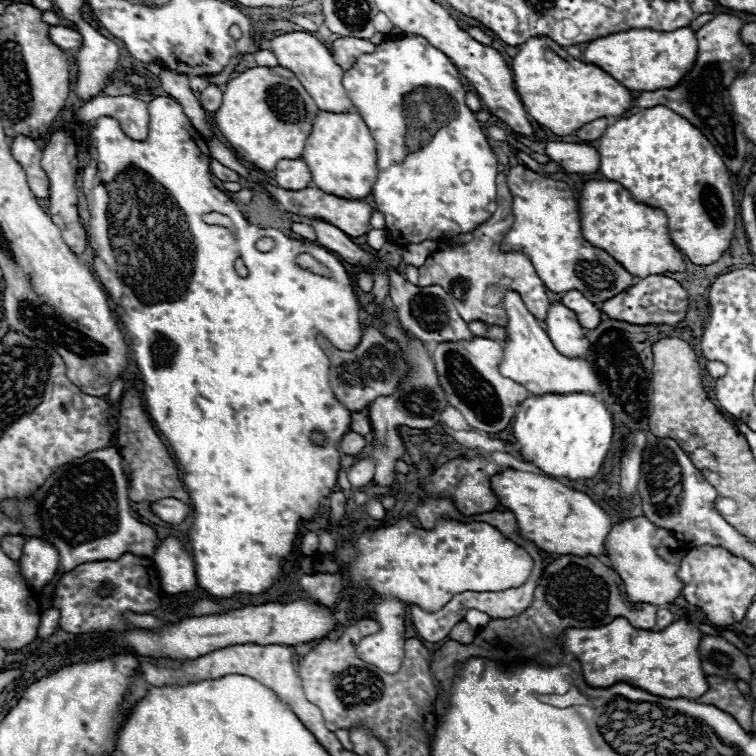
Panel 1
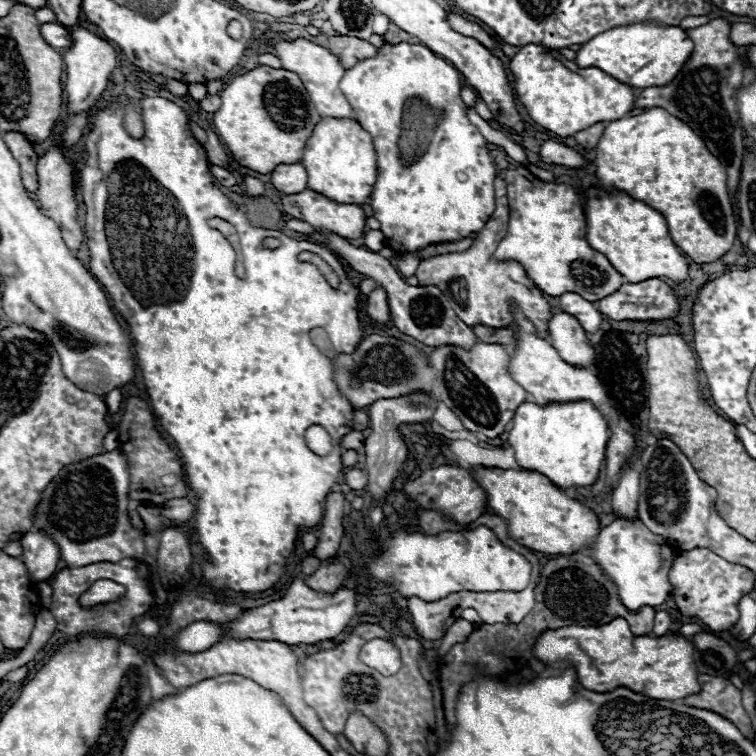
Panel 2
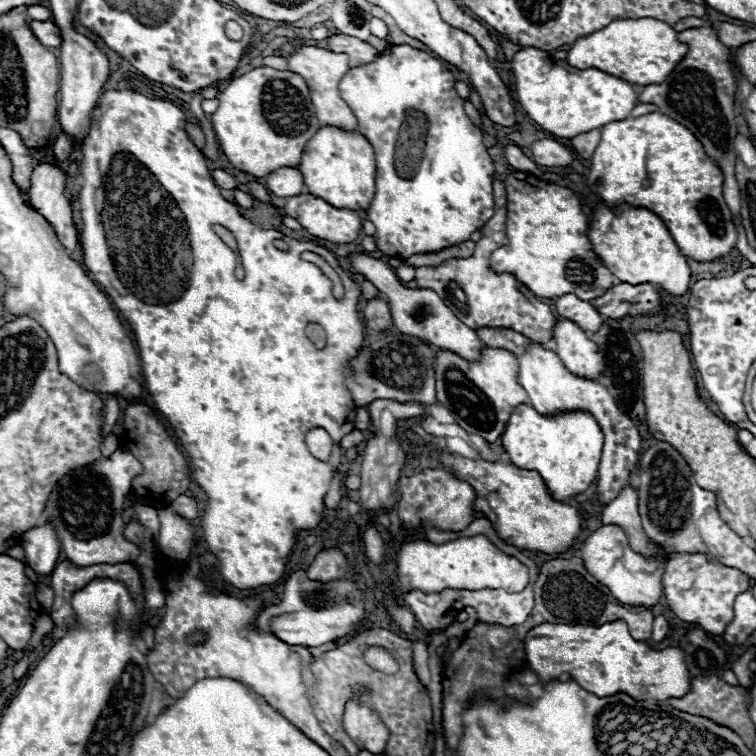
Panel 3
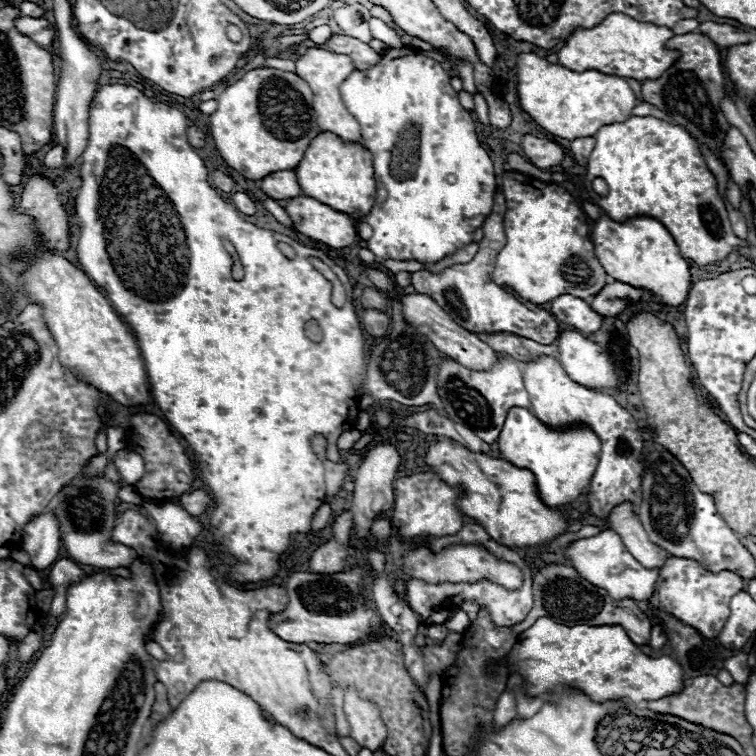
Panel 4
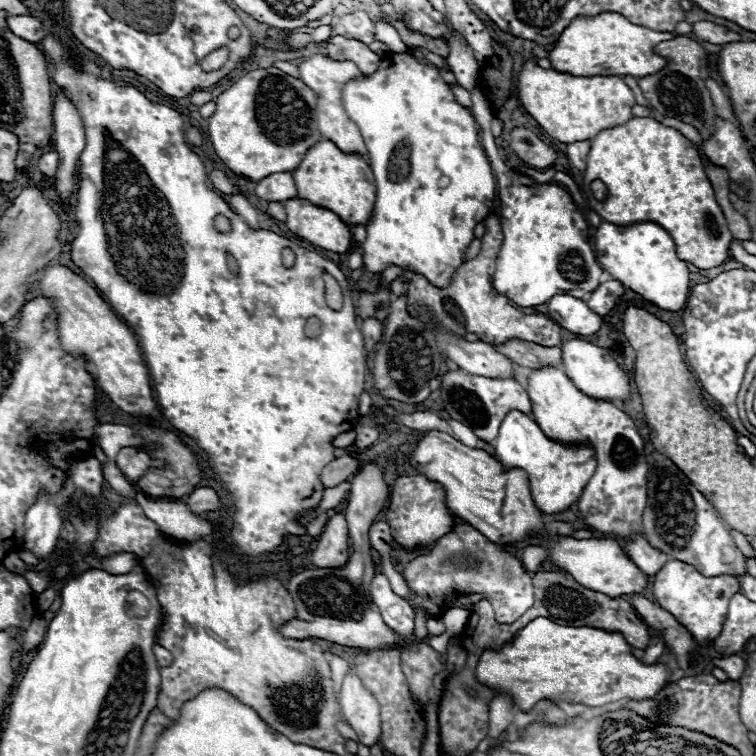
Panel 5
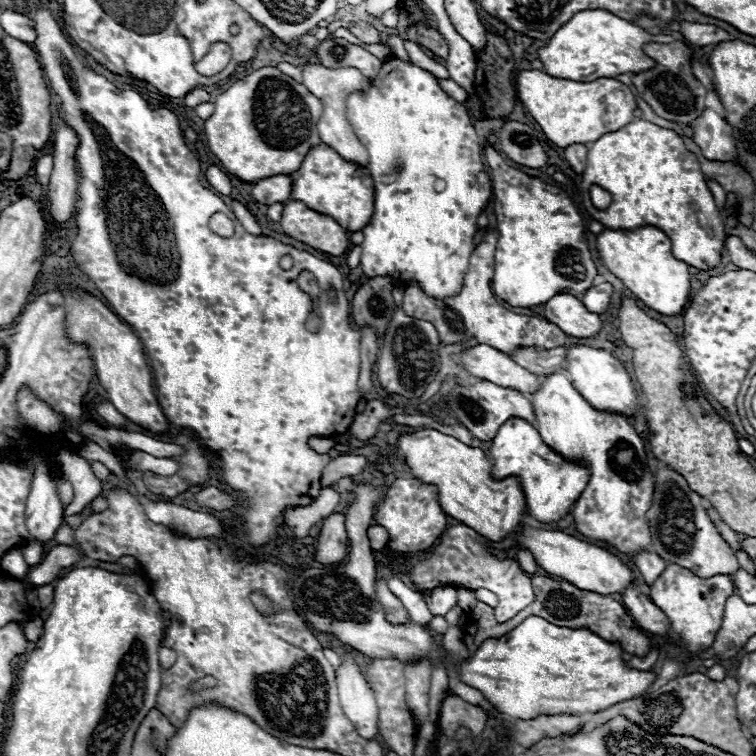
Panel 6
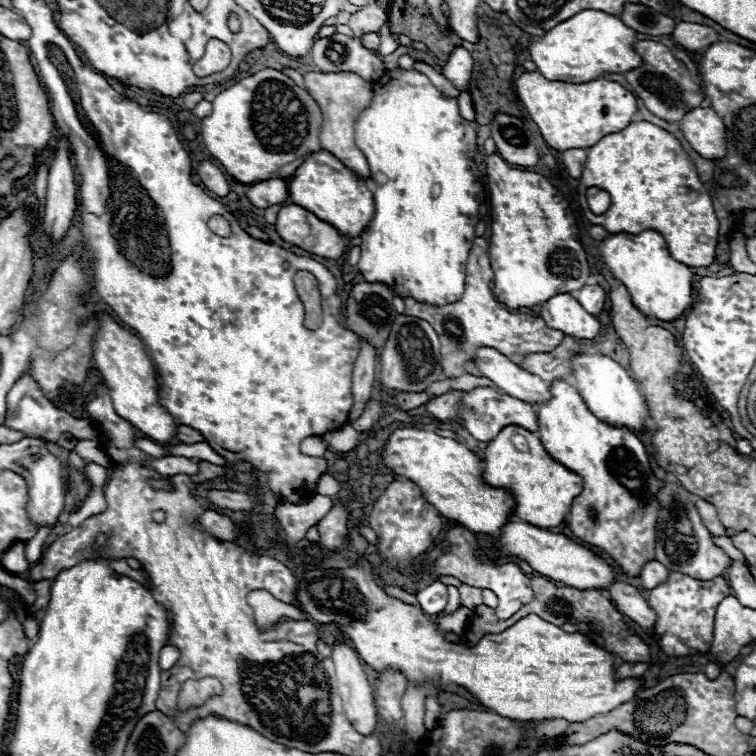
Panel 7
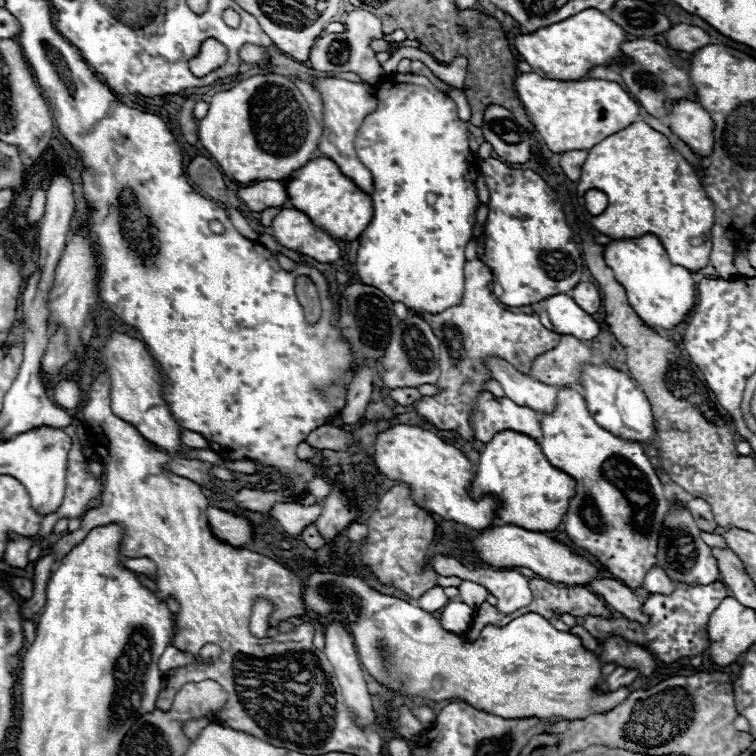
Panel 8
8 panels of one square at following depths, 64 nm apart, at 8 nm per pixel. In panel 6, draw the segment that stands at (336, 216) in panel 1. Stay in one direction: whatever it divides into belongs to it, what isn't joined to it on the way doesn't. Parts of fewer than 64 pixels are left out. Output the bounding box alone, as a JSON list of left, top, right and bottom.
[280,200,348,256]

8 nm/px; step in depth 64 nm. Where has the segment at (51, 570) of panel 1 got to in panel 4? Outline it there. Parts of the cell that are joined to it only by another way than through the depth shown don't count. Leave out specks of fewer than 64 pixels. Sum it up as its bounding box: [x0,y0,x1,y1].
[22,510,60,570]

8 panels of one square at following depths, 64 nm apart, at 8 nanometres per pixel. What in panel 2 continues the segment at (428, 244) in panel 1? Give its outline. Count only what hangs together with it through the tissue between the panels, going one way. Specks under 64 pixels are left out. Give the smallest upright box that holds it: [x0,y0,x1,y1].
[396,252,420,278]

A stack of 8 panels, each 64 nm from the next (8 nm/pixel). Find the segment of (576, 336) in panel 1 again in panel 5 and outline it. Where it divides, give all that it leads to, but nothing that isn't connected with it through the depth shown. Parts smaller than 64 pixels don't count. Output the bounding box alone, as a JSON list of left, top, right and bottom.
[562,340,630,402]

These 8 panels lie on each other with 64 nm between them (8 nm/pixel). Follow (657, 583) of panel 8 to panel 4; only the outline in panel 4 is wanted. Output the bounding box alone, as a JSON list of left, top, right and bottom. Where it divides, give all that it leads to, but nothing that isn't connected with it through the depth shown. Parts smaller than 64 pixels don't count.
[608,504,668,570]

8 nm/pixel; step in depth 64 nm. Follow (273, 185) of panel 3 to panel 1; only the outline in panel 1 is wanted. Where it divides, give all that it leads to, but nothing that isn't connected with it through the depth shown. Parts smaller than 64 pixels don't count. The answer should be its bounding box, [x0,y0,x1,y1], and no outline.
[274,160,312,190]

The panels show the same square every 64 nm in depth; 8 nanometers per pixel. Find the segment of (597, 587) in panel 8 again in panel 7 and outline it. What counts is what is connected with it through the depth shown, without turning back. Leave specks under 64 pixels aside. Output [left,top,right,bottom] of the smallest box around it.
[606,582,656,628]

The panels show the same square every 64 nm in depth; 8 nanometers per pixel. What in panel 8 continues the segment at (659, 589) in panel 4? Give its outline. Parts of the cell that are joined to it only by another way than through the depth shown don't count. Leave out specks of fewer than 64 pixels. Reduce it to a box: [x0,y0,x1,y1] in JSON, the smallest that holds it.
[580,582,728,664]

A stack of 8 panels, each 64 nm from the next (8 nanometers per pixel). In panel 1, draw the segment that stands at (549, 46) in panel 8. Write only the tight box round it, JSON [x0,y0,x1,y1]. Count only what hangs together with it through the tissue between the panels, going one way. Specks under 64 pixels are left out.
[582,28,696,92]

